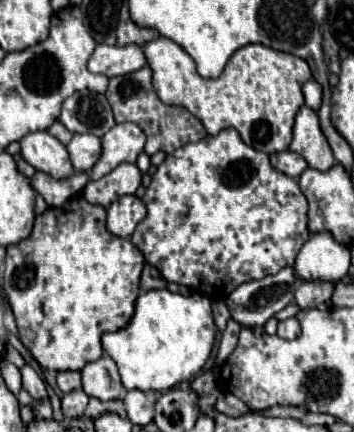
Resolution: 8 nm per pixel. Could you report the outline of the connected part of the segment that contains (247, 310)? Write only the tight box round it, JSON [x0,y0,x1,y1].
[226,266,296,326]

